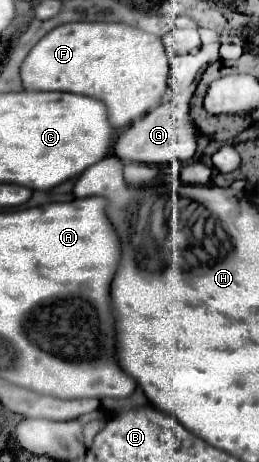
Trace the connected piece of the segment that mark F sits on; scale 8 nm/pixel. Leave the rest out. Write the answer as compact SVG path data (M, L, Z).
M67 23L49 31L29 51L21 65L21 79L27 91L69 91L95 97L107 105L111 125L121 129L147 115L163 99L169 87L169 55L159 37L125 23Z

